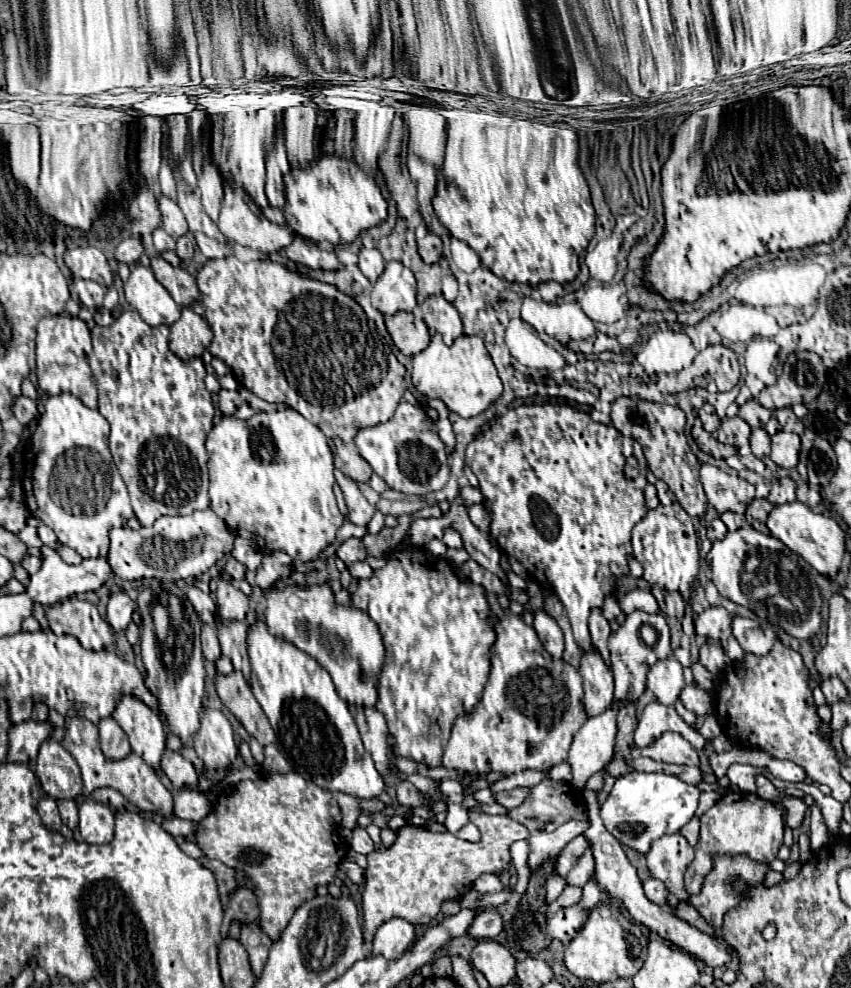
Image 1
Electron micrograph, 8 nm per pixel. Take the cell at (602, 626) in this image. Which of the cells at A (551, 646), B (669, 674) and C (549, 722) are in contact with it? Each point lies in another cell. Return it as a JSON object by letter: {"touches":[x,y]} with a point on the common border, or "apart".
{"A":"apart","B":"apart","C":"apart"}

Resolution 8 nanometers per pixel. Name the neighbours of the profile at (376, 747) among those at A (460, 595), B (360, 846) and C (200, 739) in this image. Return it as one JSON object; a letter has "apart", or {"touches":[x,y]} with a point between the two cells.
{"A":{"touches":[384,717]},"B":"apart","C":"apart"}

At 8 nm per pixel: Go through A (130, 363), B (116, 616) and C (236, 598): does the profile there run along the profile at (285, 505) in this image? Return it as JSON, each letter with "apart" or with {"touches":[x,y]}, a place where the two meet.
{"A":{"touches":[207,466]},"B":"apart","C":"apart"}

